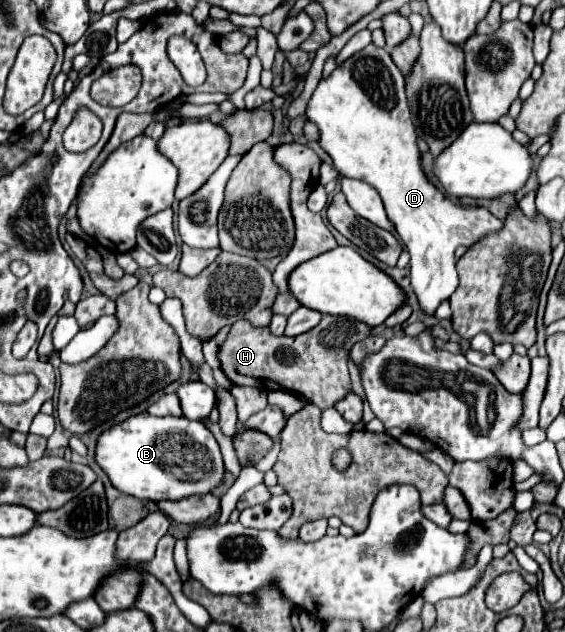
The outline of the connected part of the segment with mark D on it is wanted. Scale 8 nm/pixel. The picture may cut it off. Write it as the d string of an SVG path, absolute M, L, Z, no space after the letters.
M369 44L361 52L347 58L341 66L337 66L327 78L321 78L315 92L307 102L305 116L311 124L319 128L319 146L325 150L335 168L349 178L359 178L371 184L385 206L389 220L395 226L403 246L411 256L411 288L417 294L419 306L427 316L433 316L435 310L443 300L449 300L451 294L457 290L457 270L453 268L453 252L457 246L473 246L479 238L487 236L489 232L497 232L503 228L503 222L493 216L487 208L477 206L461 206L445 198L423 174L419 148L417 148L417 134L411 122L409 104L405 98L405 78L401 70L393 64L389 52L385 48L377 48Z

